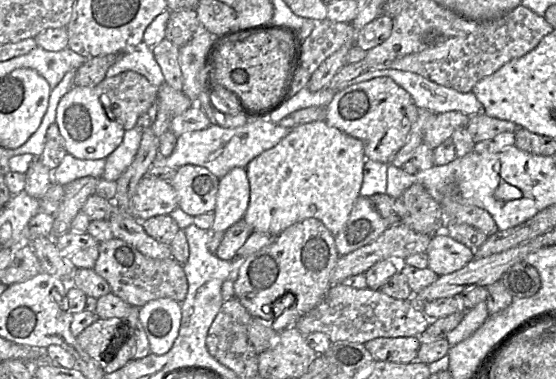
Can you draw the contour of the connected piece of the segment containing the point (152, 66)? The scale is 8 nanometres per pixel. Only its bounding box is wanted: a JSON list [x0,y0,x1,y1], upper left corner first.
[106,46,165,87]

